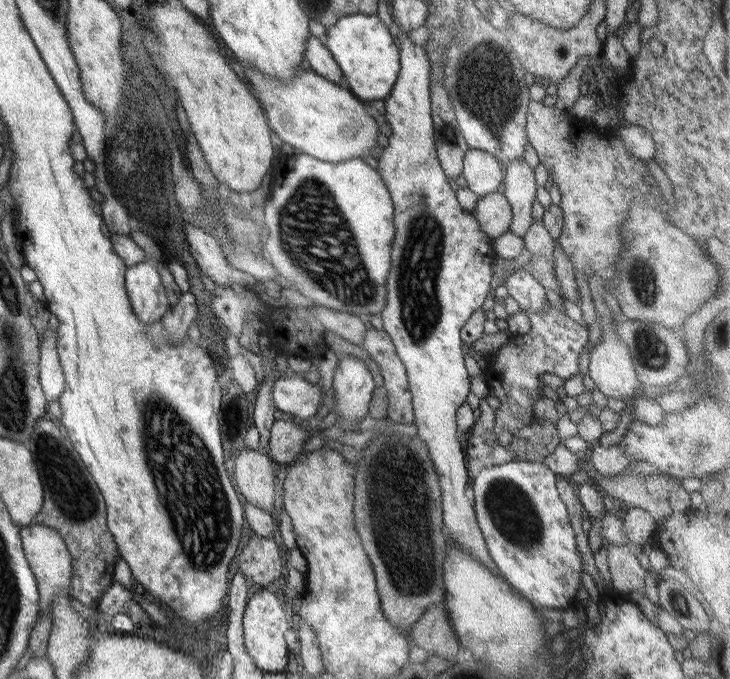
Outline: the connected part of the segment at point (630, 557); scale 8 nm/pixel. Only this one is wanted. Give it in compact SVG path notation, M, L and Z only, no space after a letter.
M606 545L608 552L610 576L615 592L627 594L642 590L646 580L646 569L644 569L635 555L626 545Z

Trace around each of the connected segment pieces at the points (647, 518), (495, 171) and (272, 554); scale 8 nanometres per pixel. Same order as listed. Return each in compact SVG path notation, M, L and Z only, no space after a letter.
M650 505L627 509L623 519L623 532L629 542L644 545L652 540L659 522L650 514Z
M469 149L464 155L463 174L468 189L480 198L496 192L504 178L500 161L486 151Z
M247 530L247 533L250 537L248 545L240 549L240 554L238 554L240 574L252 584L260 584L262 588L265 588L267 584L276 581L282 574L282 556L278 549L279 544L272 537L261 537L250 530Z

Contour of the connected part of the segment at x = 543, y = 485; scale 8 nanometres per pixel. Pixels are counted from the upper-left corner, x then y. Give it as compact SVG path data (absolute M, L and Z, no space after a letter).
M510 461L498 466L493 465L492 467L484 468L484 470L481 470L480 474L474 478L474 484L472 484L475 494L474 512L476 514L476 520L484 535L492 559L494 559L496 566L499 568L499 571L502 573L503 578L507 580L508 584L514 586L515 590L520 592L520 594L531 604L534 604L536 608L569 608L569 606L572 606L572 604L578 600L577 588L582 585L581 575L583 574L584 568L582 568L582 560L580 560L580 551L577 550L576 537L572 525L570 525L567 506L557 492L557 481L558 476L552 472L550 467L546 466L544 462Z

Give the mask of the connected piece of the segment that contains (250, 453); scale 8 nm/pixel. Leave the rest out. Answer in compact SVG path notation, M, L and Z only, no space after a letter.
M244 449L235 458L236 486L246 500L274 515L274 472L268 456L260 450Z

